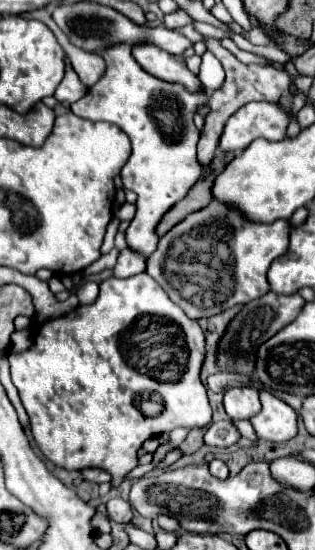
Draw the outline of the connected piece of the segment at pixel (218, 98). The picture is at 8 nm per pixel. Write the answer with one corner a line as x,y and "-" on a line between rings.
203,38
203,42
205,42
207,50
219,58
219,62
223,64
223,70
225,70
223,86
219,90
215,90
207,102
209,114
205,116
205,126
201,130
201,140
197,144
197,158
203,166
207,166
217,150
217,144
219,144
219,138
221,138
227,118
233,116
245,104
255,102
255,100
271,100
271,104
275,104
275,100
279,100
281,94
289,90
289,76
287,76
287,72
275,70
271,66
257,66
257,64
239,62
225,46
221,46
221,42
217,38

